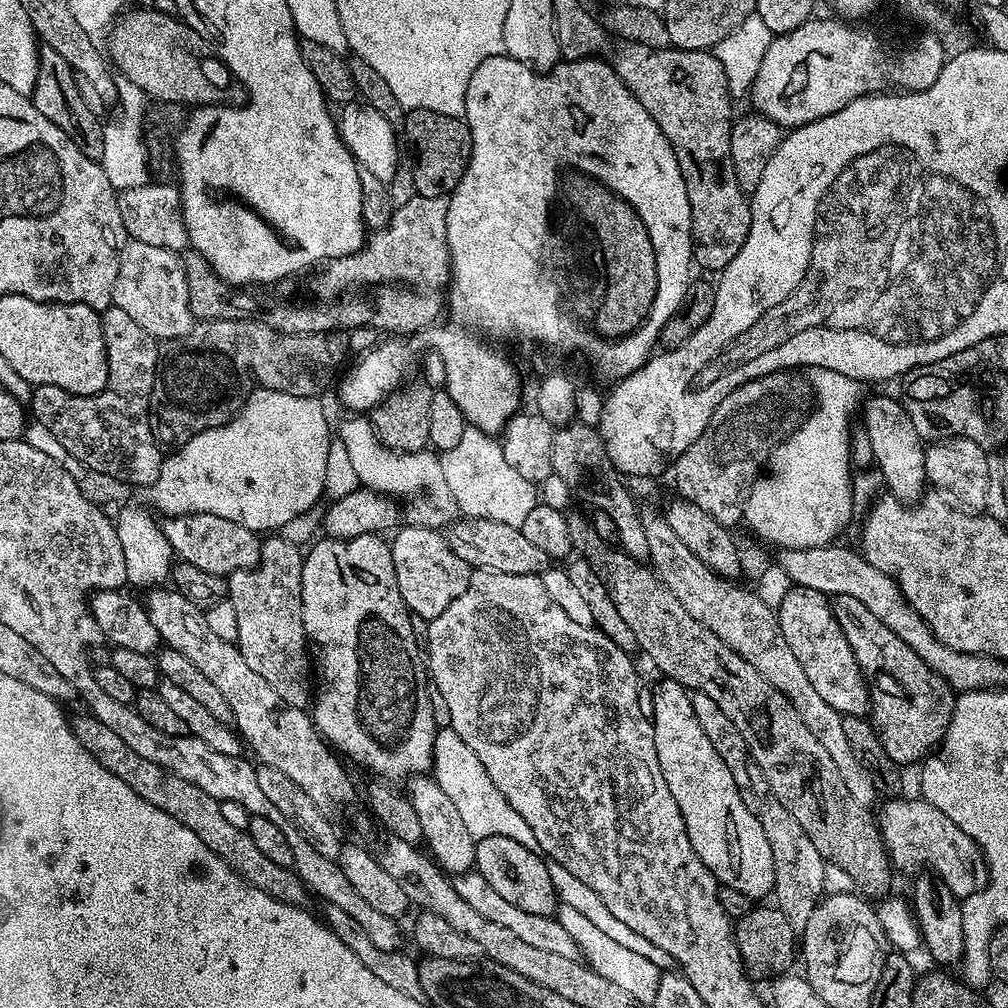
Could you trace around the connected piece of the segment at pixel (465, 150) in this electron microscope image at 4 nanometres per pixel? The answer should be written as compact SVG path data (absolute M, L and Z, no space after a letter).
M414 108L404 119L402 140L405 145L408 143L412 147L410 163L417 196L422 198L451 196L458 182L462 182L462 174L466 174L466 166L472 157L472 135L467 123L458 116L447 116L434 110Z

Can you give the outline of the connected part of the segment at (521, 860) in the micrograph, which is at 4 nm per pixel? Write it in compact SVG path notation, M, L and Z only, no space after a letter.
M482 838L476 842L475 871L490 882L490 886L506 902L527 910L530 914L550 916L555 913L558 897L550 882L550 874L544 865L545 857L540 852L531 852L522 846L522 842L514 842L514 838Z

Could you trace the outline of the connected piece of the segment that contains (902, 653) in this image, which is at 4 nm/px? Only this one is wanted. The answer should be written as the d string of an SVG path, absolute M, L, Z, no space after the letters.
M842 594L831 597L830 603L834 618L838 626L842 626L842 634L846 634L846 642L850 642L850 650L854 650L854 658L858 658L858 666L868 684L870 719L882 742L882 750L890 754L895 764L919 765L933 751L931 748L943 741L954 714L957 693L939 674L930 670L886 622L878 622L878 618L872 620L858 598Z

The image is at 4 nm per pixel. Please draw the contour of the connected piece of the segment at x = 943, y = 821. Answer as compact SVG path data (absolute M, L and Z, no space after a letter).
M888 798L878 812L878 827L888 859L897 873L908 872L911 868L920 868L929 864L931 875L941 880L950 888L950 894L963 898L985 888L988 884L988 864L980 846L970 839L935 803L927 804L924 800L904 800L905 798Z

